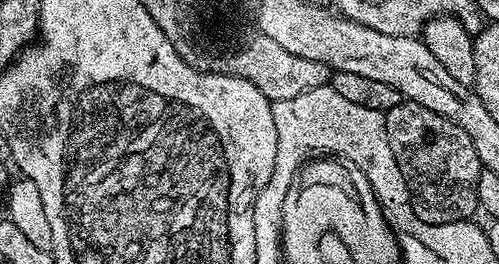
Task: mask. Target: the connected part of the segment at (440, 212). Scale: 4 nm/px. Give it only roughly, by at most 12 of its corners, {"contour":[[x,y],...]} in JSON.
{"contour":[[405,99],[387,142],[430,225],[473,219],[483,164],[466,130]]}

